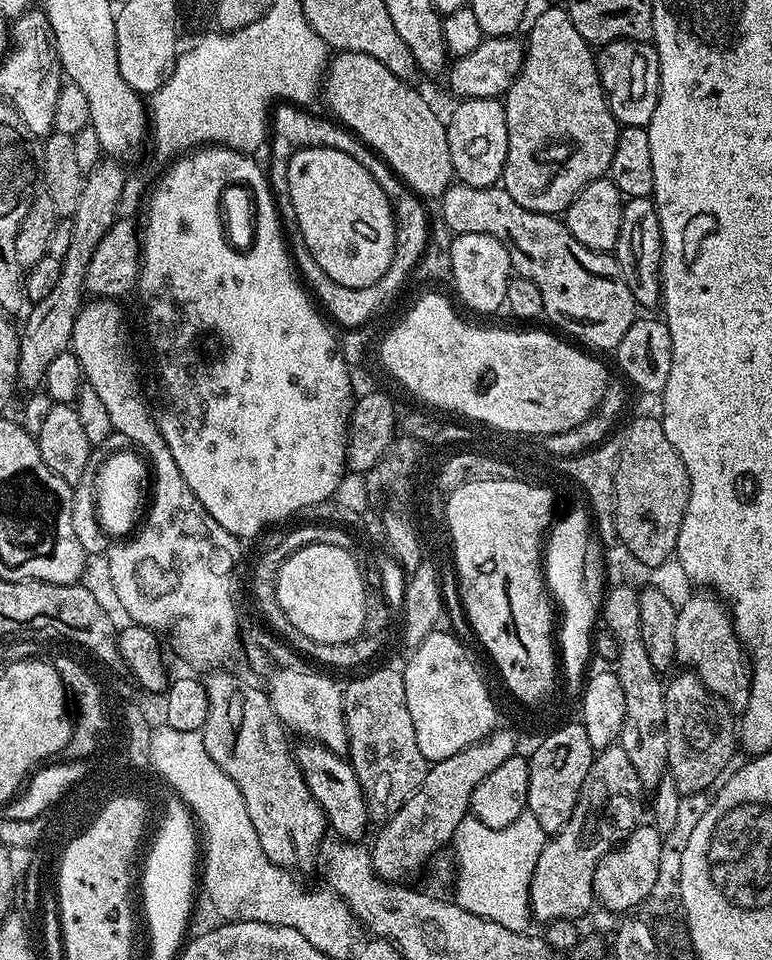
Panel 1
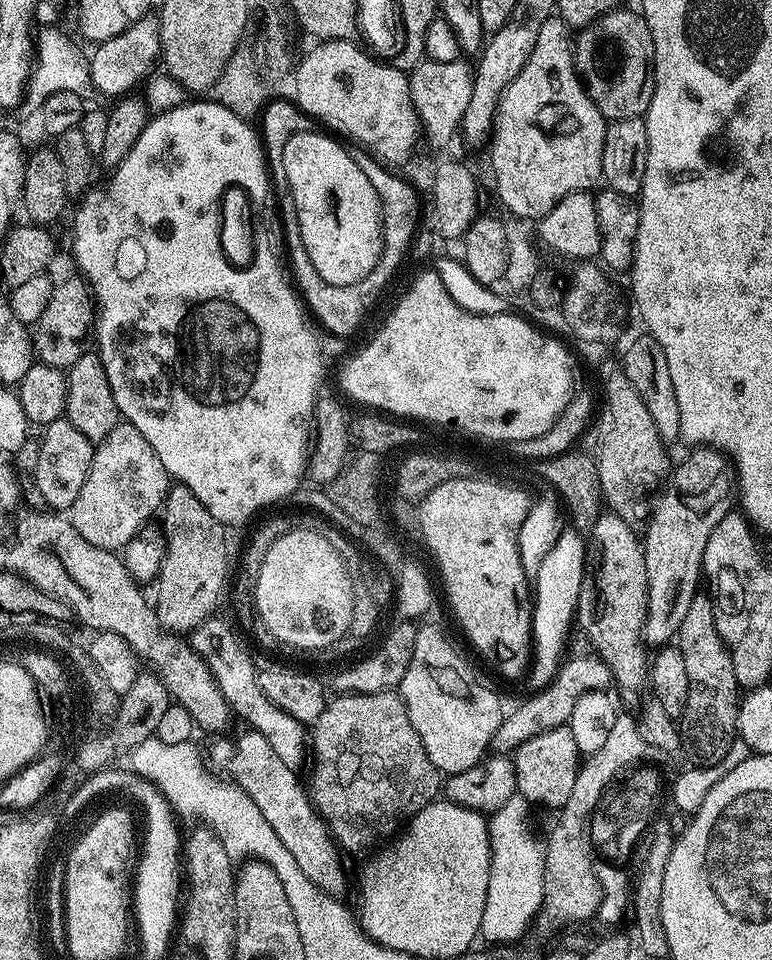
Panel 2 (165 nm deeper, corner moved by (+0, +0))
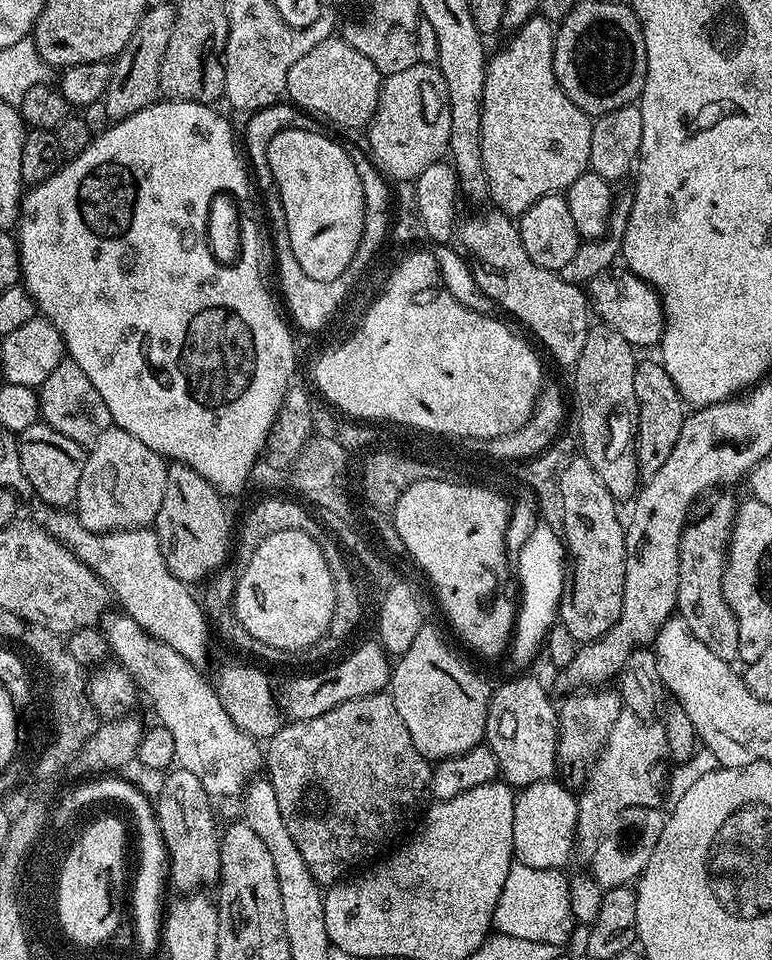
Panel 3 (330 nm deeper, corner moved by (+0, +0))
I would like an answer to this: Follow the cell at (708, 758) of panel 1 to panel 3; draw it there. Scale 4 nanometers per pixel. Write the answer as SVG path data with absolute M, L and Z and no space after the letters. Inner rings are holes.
M712 490L699 501L694 515L684 525L682 538L678 546L678 598L676 606L679 615L690 626L694 638L702 642L702 646L710 646L718 658L729 662L739 657L738 650L738 622L730 610L722 590L724 568L728 565L728 540L732 537L732 519L736 517L737 497L732 497L728 490Z

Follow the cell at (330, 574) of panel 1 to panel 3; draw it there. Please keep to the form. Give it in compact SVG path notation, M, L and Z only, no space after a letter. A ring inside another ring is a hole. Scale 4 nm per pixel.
M279 532L256 552L252 568L242 568L240 581L236 584L236 604L234 611L242 624L260 642L270 646L277 653L296 654L296 644L308 644L320 636L320 628L328 624L328 612L332 612L332 580L328 580L328 568L316 552L316 544L300 532Z

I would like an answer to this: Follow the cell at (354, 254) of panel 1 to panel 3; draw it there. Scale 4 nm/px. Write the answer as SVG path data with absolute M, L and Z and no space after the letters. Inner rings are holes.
M287 128L270 142L268 151L270 170L282 198L282 210L286 210L286 230L290 238L290 250L298 258L298 266L310 278L318 282L337 280L342 273L349 271L352 261L357 259L360 239L364 233L364 199L360 171L354 166L352 153L336 140L323 136L319 130Z

